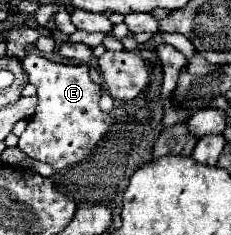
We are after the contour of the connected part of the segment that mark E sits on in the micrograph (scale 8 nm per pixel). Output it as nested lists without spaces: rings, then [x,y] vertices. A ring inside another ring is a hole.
[[[32,53],[22,59],[22,67],[28,73],[30,83],[38,89],[38,105],[26,131],[20,135],[18,147],[28,157],[44,161],[58,171],[80,163],[92,153],[112,125],[112,117],[98,107],[102,95],[100,85],[90,79],[86,65],[62,65]]]

